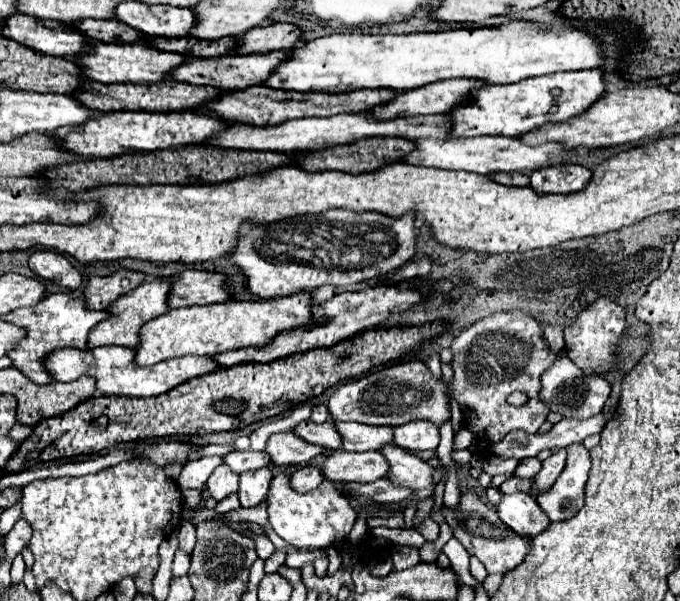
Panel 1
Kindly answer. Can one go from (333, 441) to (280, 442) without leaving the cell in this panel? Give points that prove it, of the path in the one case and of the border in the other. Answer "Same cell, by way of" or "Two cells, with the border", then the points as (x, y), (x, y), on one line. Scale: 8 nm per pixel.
Two cells, with the border (292, 431), (301, 439), (305, 439), (305, 441), (308, 441), (309, 443), (314, 443), (315, 445), (320, 445), (321, 447), (324, 447), (326, 450)

